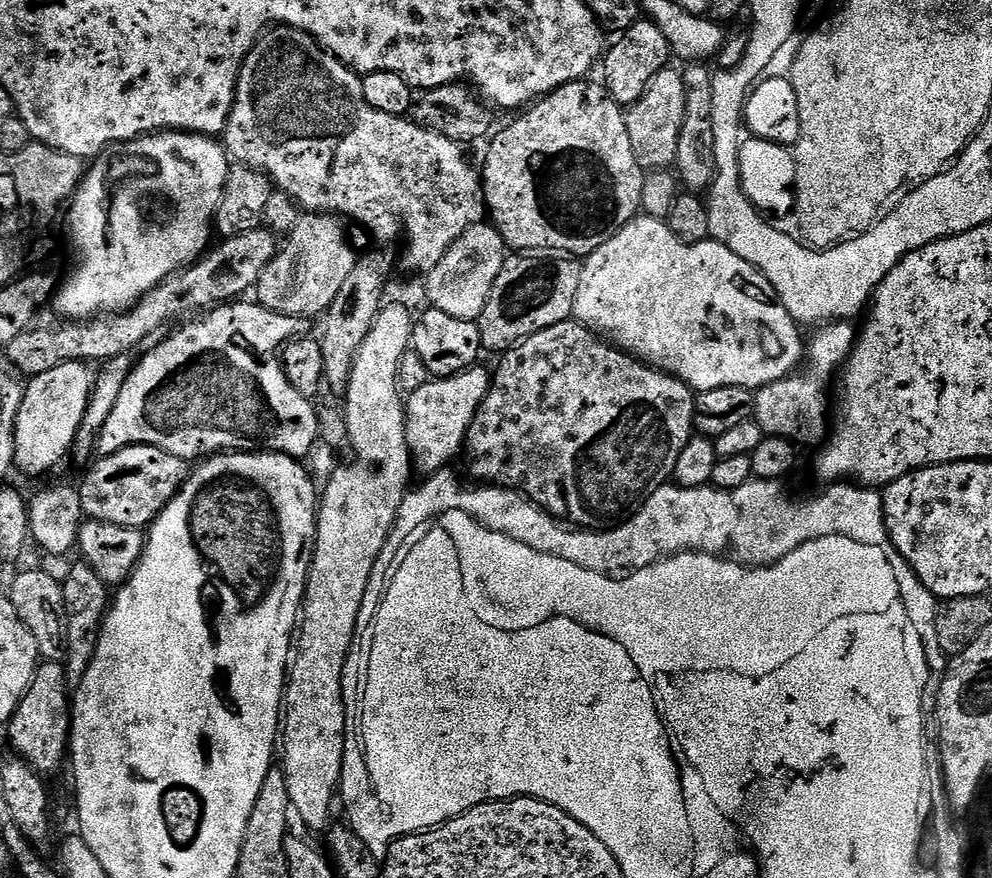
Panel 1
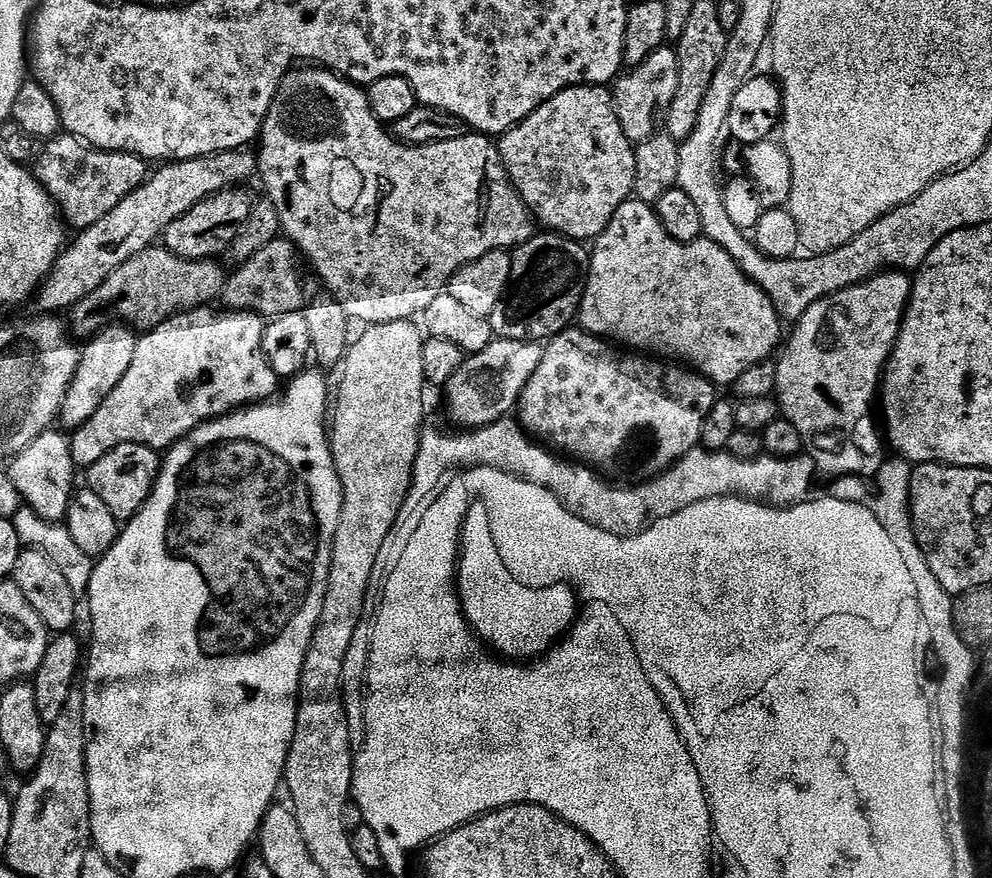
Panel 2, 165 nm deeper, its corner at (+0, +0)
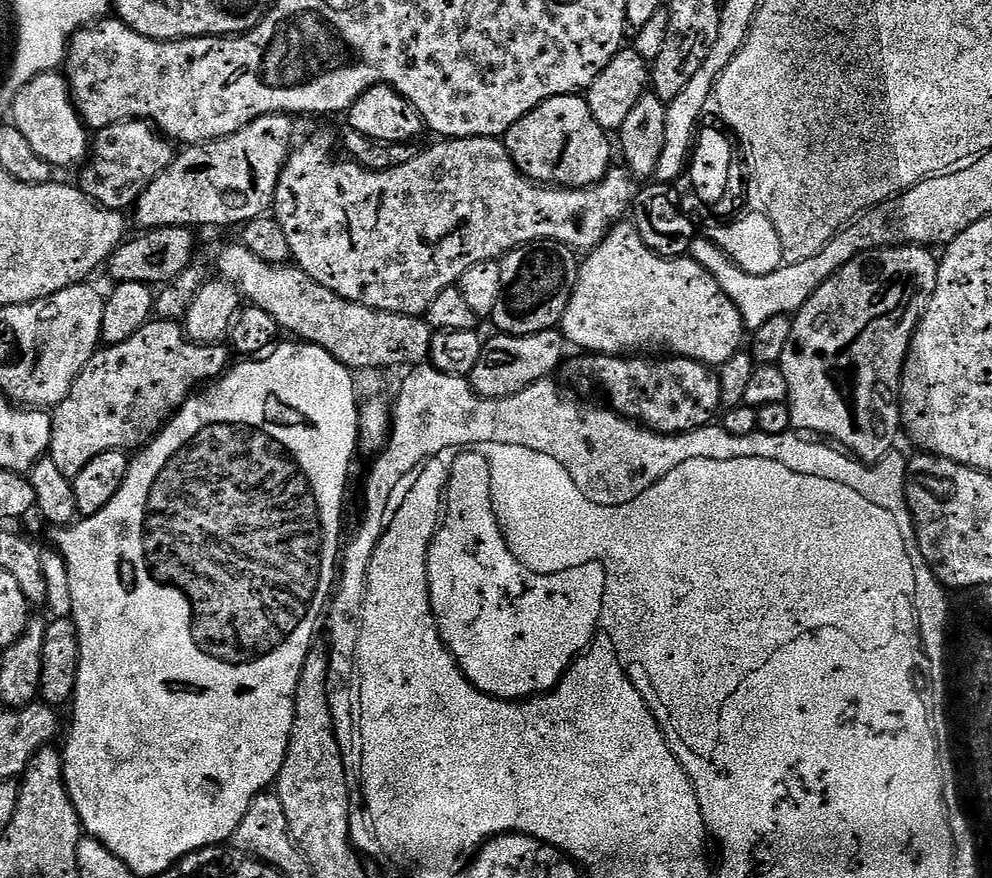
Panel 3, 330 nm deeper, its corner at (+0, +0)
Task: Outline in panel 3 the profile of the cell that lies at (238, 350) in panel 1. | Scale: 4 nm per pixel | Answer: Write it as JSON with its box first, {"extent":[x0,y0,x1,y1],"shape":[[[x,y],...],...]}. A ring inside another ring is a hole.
{"extent":[50,318,229,474],"shape":[[[156,318],[145,328],[138,330],[134,338],[97,351],[74,382],[68,397],[54,412],[50,456],[60,463],[57,464],[59,471],[75,474],[81,472],[90,461],[102,454],[129,450],[128,448],[139,449],[155,440],[160,435],[161,428],[188,403],[193,393],[201,387],[199,384],[203,380],[215,381],[229,367],[229,349],[220,347],[201,346],[190,342],[187,331],[182,330],[179,323]]]}

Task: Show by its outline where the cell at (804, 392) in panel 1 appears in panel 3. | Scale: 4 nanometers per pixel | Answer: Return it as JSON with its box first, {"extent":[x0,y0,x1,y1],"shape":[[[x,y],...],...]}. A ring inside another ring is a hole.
{"extent":[782,244,940,462],"shape":[[[901,244],[899,246],[885,246],[873,248],[860,253],[844,268],[839,270],[819,288],[816,293],[802,305],[799,312],[795,313],[792,321],[792,341],[788,343],[784,351],[782,369],[785,374],[786,384],[789,386],[787,405],[792,411],[791,427],[804,434],[815,434],[820,438],[827,438],[835,442],[841,449],[847,450],[857,460],[865,462],[879,462],[888,453],[897,447],[896,439],[902,436],[902,381],[904,378],[904,363],[908,361],[908,351],[912,349],[912,335],[916,333],[916,327],[920,319],[924,317],[925,310],[932,300],[932,295],[938,282],[938,270],[940,261],[937,253],[931,247],[919,244]]]}

